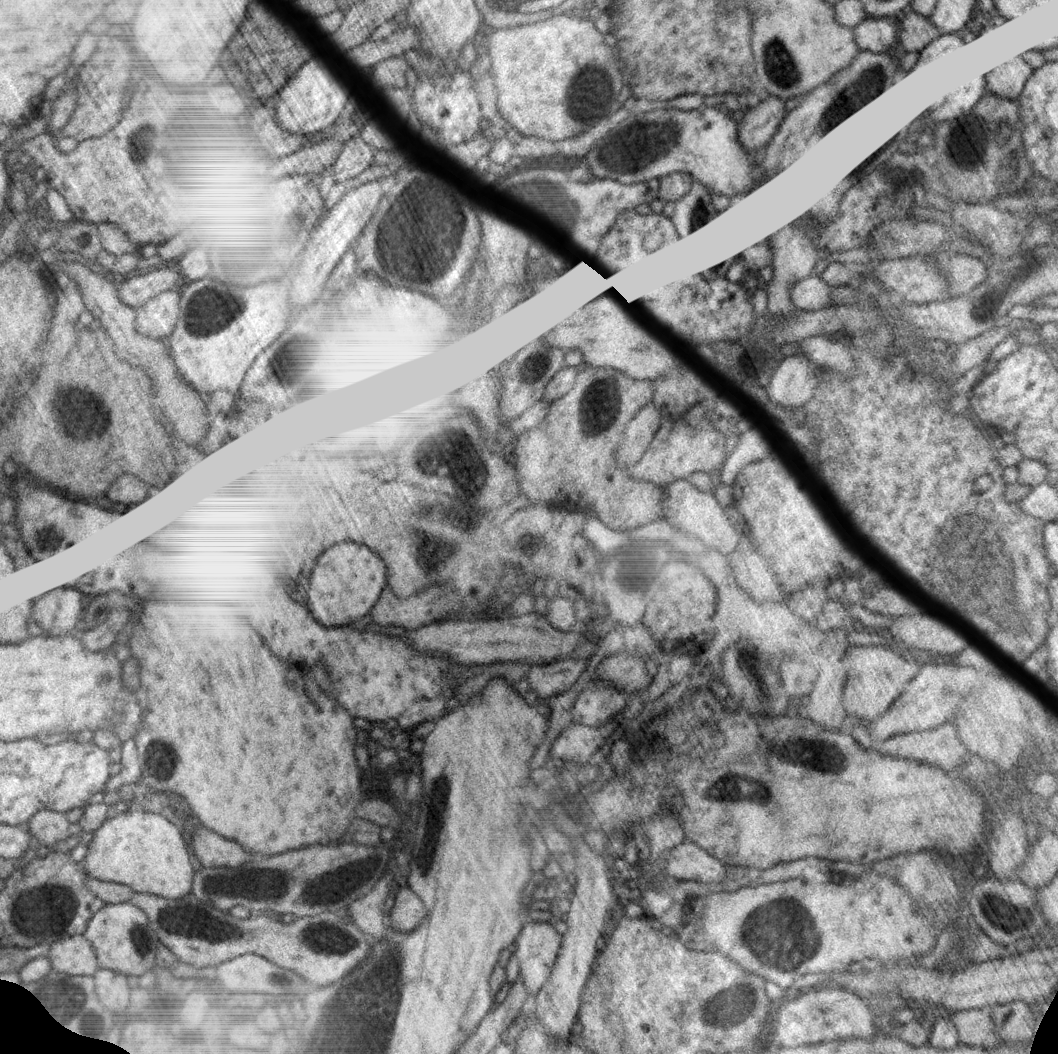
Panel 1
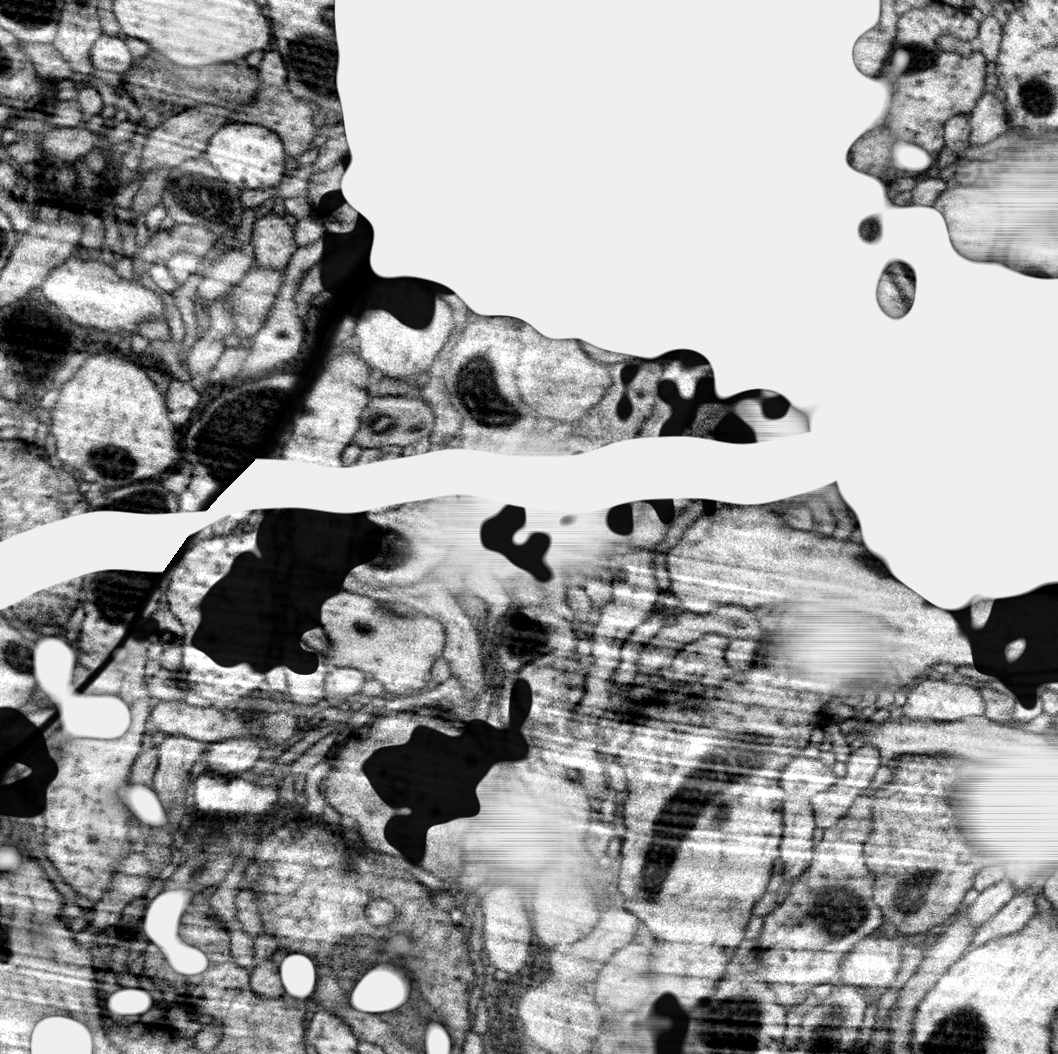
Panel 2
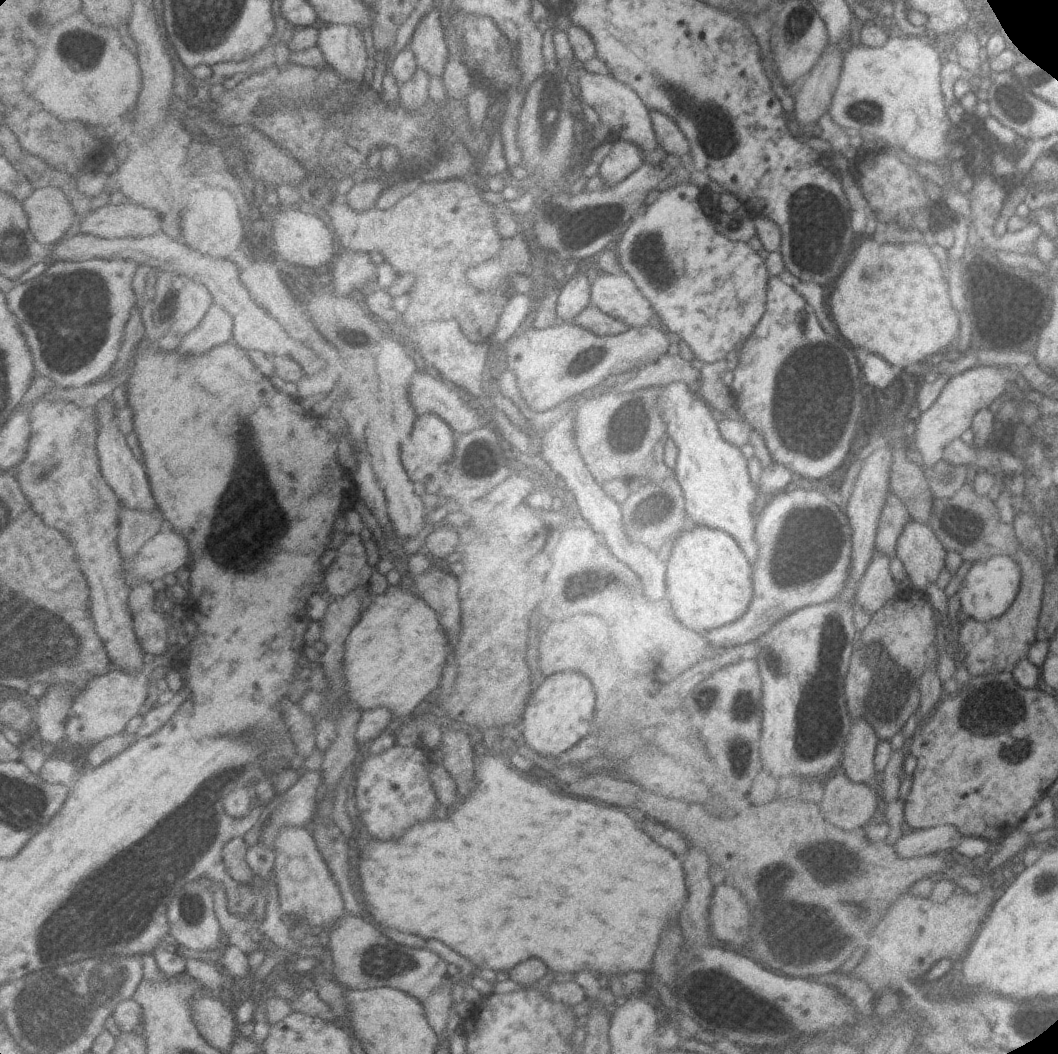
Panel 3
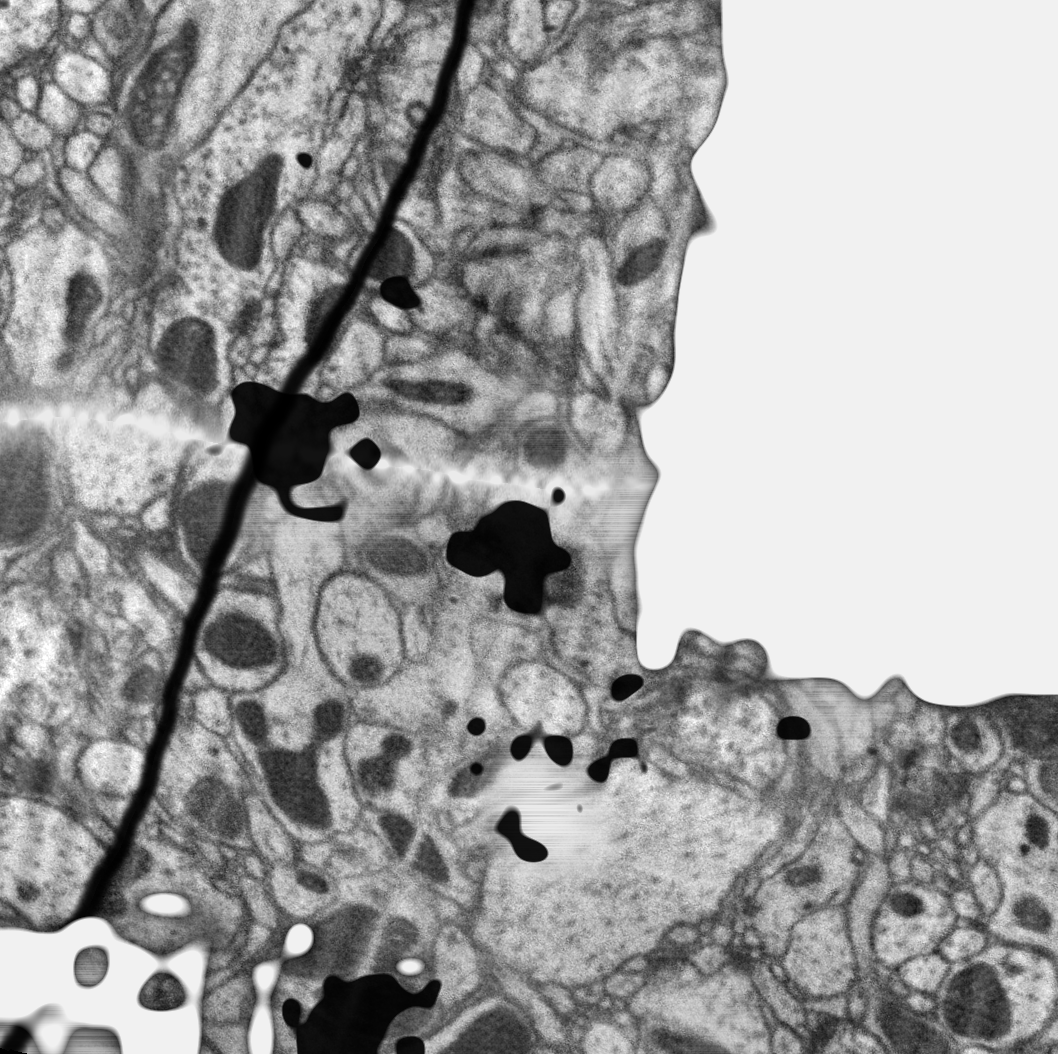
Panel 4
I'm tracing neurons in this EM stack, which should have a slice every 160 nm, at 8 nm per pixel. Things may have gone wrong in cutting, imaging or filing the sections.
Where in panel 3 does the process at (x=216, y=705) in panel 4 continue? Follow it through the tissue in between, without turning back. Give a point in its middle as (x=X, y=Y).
(x=877, y=587)

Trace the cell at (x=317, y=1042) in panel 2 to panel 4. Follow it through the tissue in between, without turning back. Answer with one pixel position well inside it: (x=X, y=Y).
(x=526, y=35)

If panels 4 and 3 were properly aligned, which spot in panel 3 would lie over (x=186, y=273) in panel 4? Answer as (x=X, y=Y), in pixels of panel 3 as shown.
(x=781, y=144)

